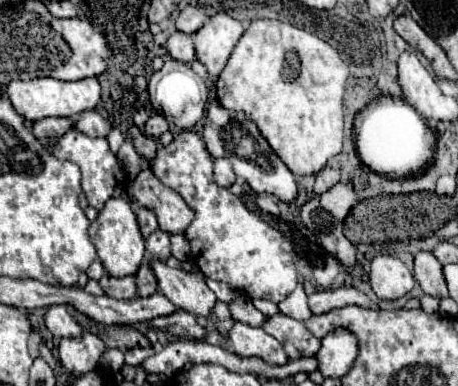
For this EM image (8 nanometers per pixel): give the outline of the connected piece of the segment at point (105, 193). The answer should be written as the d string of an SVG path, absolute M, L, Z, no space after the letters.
M69 130L67 134L63 134L55 142L53 156L59 158L59 160L75 162L81 168L81 174L83 174L83 192L87 196L89 206L93 206L95 210L101 210L107 200L121 196L125 192L125 188L127 188L127 176L121 170L115 154L109 150L109 144L107 144L105 138L91 138L87 134L81 134L79 130Z

